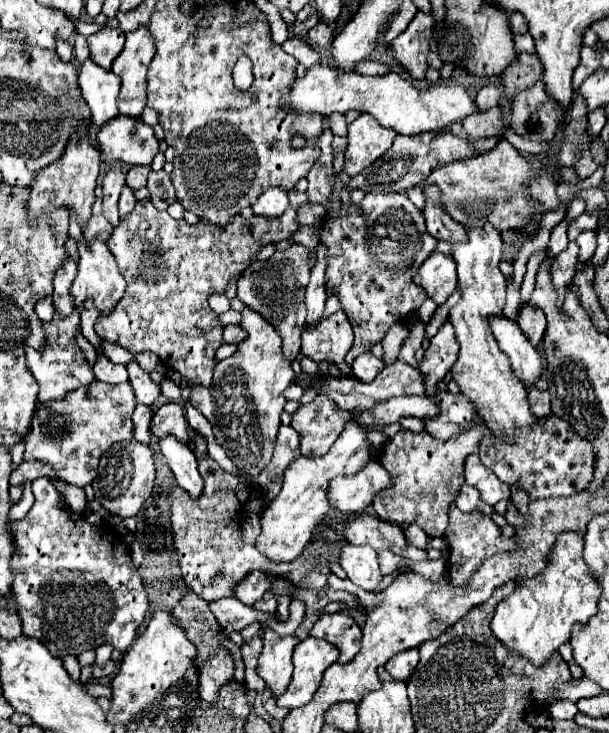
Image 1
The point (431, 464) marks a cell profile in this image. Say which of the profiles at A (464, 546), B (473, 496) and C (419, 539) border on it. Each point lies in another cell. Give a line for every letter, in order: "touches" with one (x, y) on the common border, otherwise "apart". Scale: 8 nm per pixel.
A: touches (448, 519)
B: touches (459, 492)
C: touches (421, 527)

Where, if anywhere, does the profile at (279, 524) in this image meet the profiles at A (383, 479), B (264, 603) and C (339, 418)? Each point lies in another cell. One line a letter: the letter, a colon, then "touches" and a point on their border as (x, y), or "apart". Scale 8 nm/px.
A: touches (342, 475)
B: apart
C: touches (330, 445)

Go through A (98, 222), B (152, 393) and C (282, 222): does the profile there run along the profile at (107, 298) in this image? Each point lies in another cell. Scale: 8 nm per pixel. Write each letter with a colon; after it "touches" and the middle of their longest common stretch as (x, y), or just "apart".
A: touches (93, 238)
B: apart
C: touches (121, 273)

